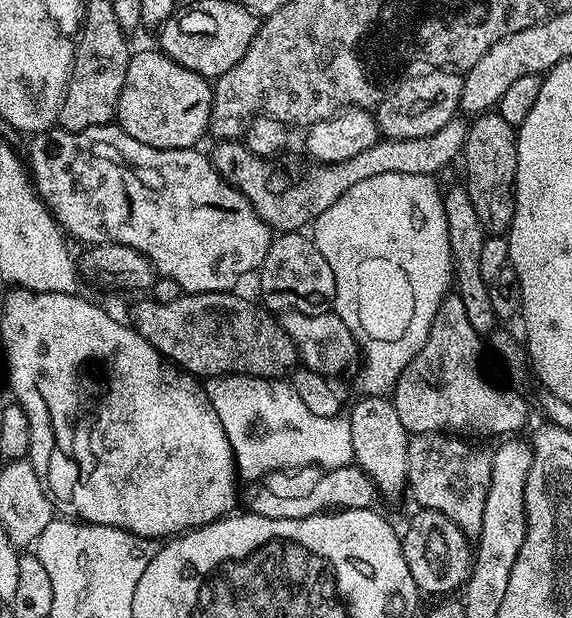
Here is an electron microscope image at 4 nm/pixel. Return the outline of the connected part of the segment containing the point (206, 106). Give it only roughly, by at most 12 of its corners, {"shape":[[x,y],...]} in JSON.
{"shape":[[159,50],[129,58],[117,126],[193,148],[213,90]]}

